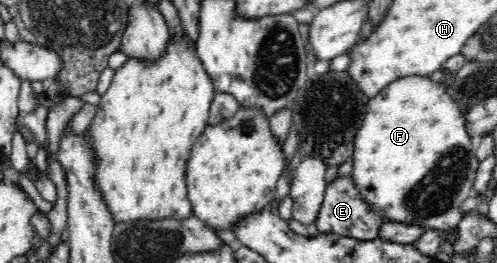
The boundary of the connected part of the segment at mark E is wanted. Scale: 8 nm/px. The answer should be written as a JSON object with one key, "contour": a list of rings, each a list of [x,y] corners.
{"contour":[[[336,177],[325,190],[321,209],[317,213],[317,221],[313,223],[314,233],[334,233],[343,237],[352,237],[360,241],[372,241],[378,237],[379,226],[385,222],[384,215],[380,215],[368,207],[368,203],[355,187],[353,178]]]}

